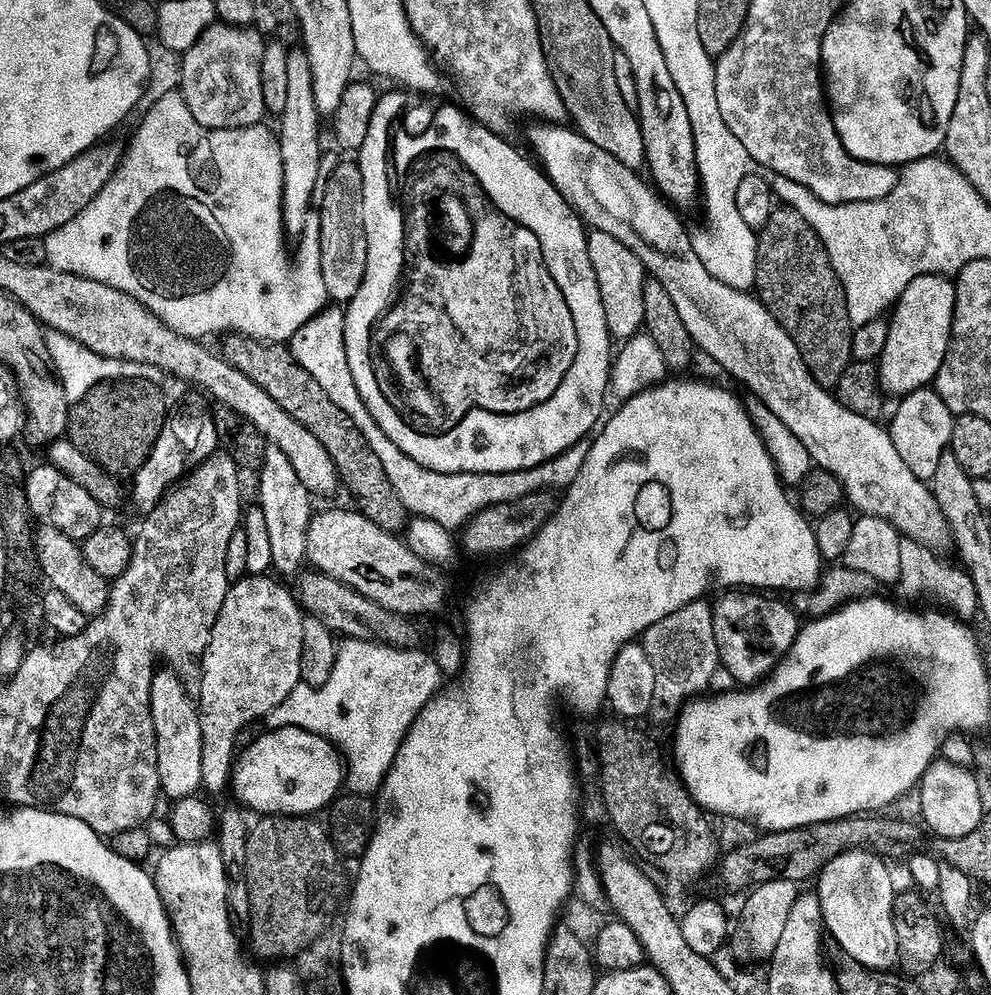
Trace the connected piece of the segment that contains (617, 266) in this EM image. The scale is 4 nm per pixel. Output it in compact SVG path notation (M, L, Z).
M592 230L589 233L588 249L594 252L594 263L602 290L603 304L606 306L607 324L613 337L621 342L634 338L634 334L645 325L648 273L646 268L626 244L614 235L604 231Z

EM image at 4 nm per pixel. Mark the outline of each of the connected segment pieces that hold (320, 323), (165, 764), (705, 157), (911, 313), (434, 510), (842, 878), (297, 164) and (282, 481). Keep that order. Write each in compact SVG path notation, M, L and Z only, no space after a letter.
M328 306L311 318L306 326L295 332L289 341L289 348L294 358L320 382L324 390L330 394L334 404L344 409L355 420L361 430L369 433L379 428L376 420L367 410L364 399L350 370L349 354L345 344L345 318L347 311L340 306Z
M167 670L153 677L151 708L155 724L156 749L159 752L161 789L173 801L197 795L204 783L204 734L199 707L188 696L183 682L175 671Z
M724 118L720 120L720 124L712 124L712 120L708 120L708 132L700 132L699 126L694 127L694 136L697 161L702 169L702 184L704 194L708 196L710 220L712 222L710 230L706 231L705 234L695 235L696 252L714 278L739 291L749 293L756 285L757 254L760 247L760 238L757 231L748 227L745 220L740 217L740 211L737 210L737 188L741 180L751 173L754 161L749 151L746 150L746 146L742 145L742 142L739 142L738 138L726 126Z
M919 276L910 282L895 305L896 317L890 320L889 341L880 356L880 386L889 397L903 398L919 388L927 388L942 370L948 347L952 341L952 323L956 317L956 286L947 276Z
M569 450L561 456L555 456L545 464L536 468L523 468L517 472L502 474L478 474L477 472L431 472L429 468L412 463L412 476L404 476L404 484L396 489L407 511L417 517L424 517L440 523L451 530L460 530L475 519L480 512L490 507L500 507L503 504L517 504L527 495L535 492L551 492L567 489L571 481L576 479L581 461L576 460L577 453Z
M847 850L825 866L818 876L821 912L819 915L827 935L836 939L837 946L844 951L843 955L847 959L857 960L859 964L871 968L874 972L892 972L900 963L900 937L895 929L894 914L898 888L892 885L892 876L888 873L887 866L875 855L880 857L872 850Z
M290 86L289 101L286 102L286 110L280 114L280 120L282 120L282 128L280 132L278 130L278 139L284 166L283 220L285 233L291 239L294 237L294 240L298 240L309 229L310 202L315 190L317 193L319 189L324 172L320 144L322 117L317 110L314 90Z
M282 451L269 453L262 463L261 470L260 510L267 518L268 533L271 534L270 564L280 575L292 580L301 573L302 562L307 561L308 532L314 515L314 498Z

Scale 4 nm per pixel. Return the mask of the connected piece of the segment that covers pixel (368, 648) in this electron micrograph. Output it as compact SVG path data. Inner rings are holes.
M351 638L345 639L343 643L339 645L333 676L328 684L322 688L312 688L301 682L292 691L290 698L286 698L286 702L270 710L266 724L269 729L301 728L327 738L336 745L346 761L347 787L352 787L360 796L375 797L383 788L384 779L418 714L441 691L442 675L433 653L428 650L420 652L416 648L394 648L379 642Z

